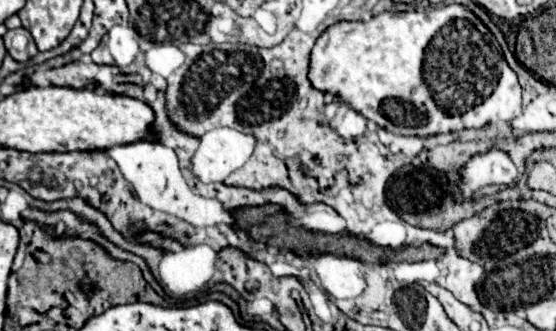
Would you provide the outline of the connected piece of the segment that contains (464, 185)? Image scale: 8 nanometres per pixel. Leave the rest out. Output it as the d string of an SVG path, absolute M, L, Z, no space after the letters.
M492 147L490 151L471 158L464 167L458 181L462 197L472 197L480 187L486 185L514 185L518 179L518 169L510 155L502 149Z

